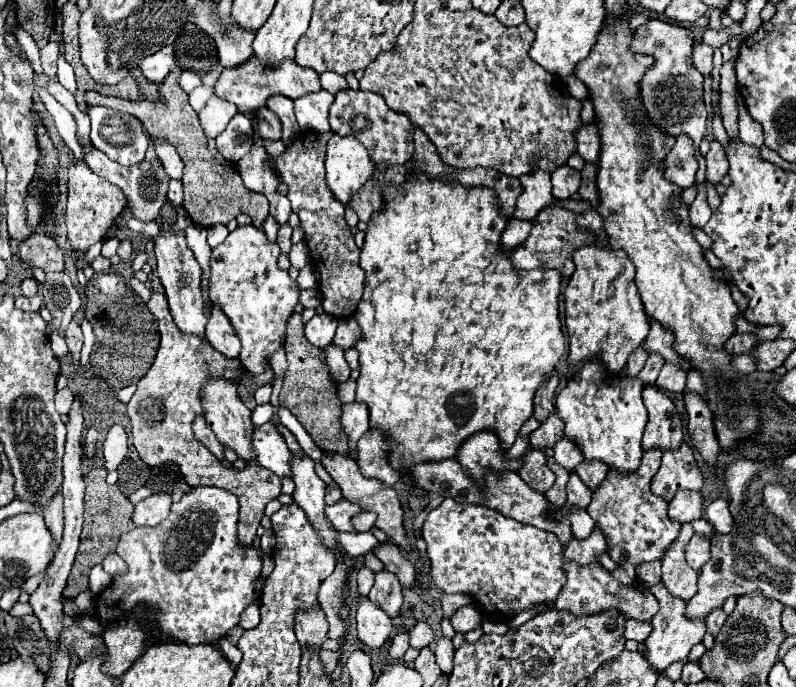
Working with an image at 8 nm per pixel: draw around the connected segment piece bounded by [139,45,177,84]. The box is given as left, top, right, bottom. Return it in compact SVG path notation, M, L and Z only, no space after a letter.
M171 45L161 48L159 52L147 56L139 66L145 74L147 80L161 84L165 80L165 76L171 72L171 68L177 65L174 48Z

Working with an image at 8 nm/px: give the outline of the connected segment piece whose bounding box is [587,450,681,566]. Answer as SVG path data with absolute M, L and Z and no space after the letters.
M645 452L641 466L631 474L621 474L609 470L605 482L593 492L593 500L587 508L595 524L605 532L609 540L609 556L615 564L633 564L653 562L665 554L671 542L677 538L681 524L669 520L667 502L651 492L651 480L659 468L661 452Z

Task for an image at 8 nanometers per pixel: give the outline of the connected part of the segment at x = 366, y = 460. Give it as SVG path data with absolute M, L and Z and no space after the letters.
M369 430L357 444L359 448L359 470L365 474L365 478L375 478L385 486L395 486L401 480L401 474L393 470L387 462L387 452L393 448L385 436L381 436L379 430Z

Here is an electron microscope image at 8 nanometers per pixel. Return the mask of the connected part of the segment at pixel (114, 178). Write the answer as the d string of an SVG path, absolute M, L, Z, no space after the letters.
M87 142L87 144L83 144L81 148L83 148L83 154L85 154L87 166L89 166L97 176L103 176L105 180L109 180L111 184L119 186L119 188L125 192L125 196L127 196L127 200L129 200L129 204L131 204L131 210L133 210L133 216L135 216L135 218L139 218L139 220L143 220L143 222L145 222L145 220L149 222L149 220L153 220L153 218L159 214L159 210L161 210L163 204L167 202L169 176L165 174L163 166L161 166L161 162L159 162L157 158L153 158L151 162L149 162L149 160L143 160L143 162L131 166L131 168L125 168L125 166L119 166L117 162L109 160L99 148L95 148L93 142Z

